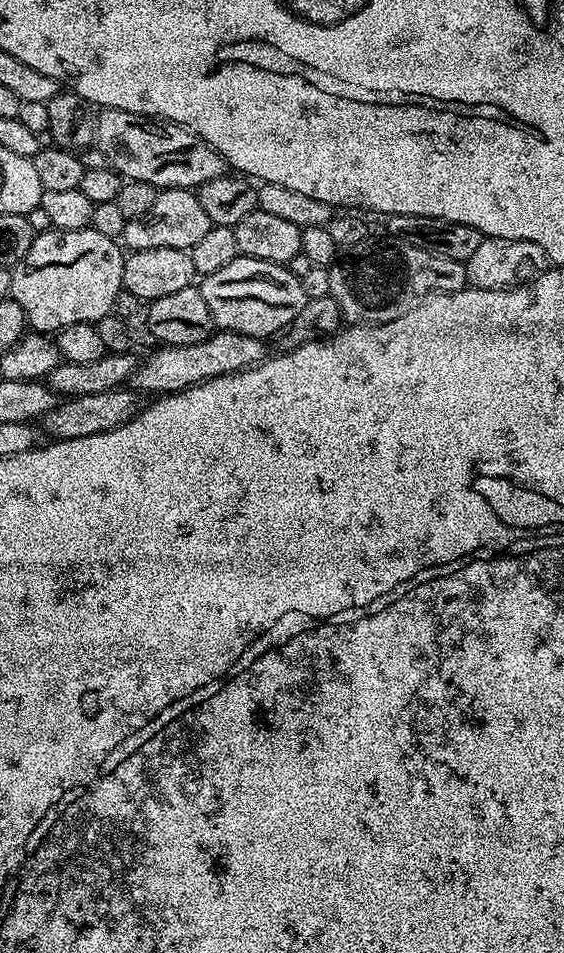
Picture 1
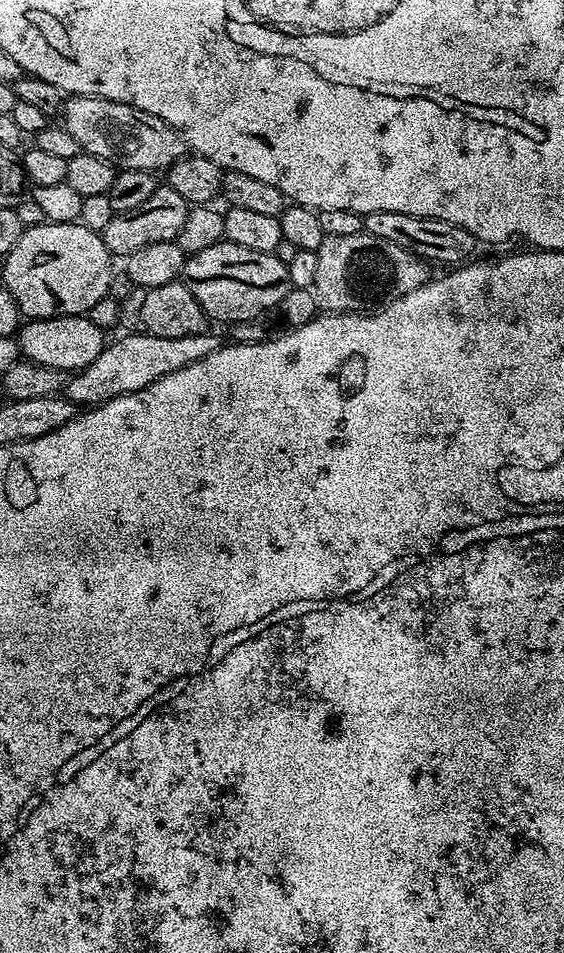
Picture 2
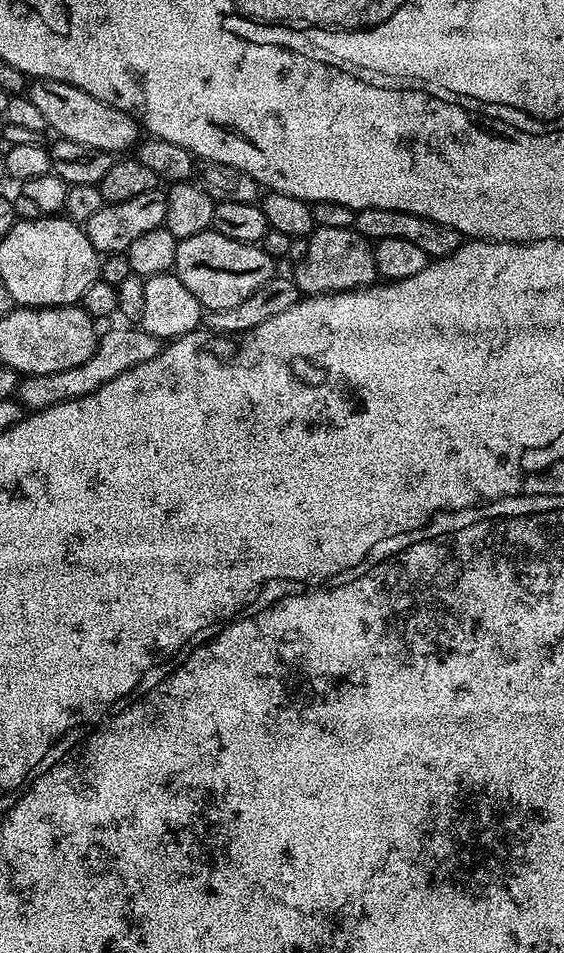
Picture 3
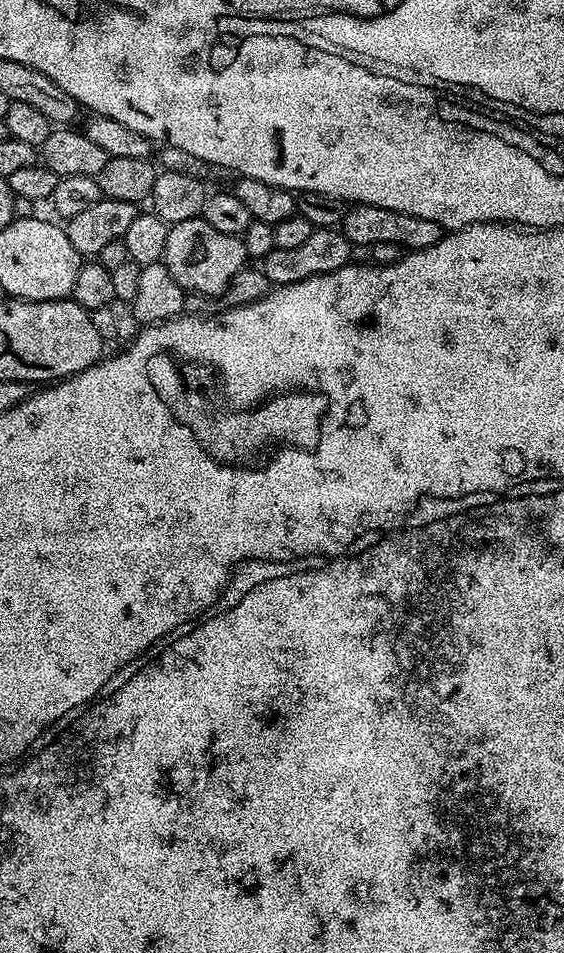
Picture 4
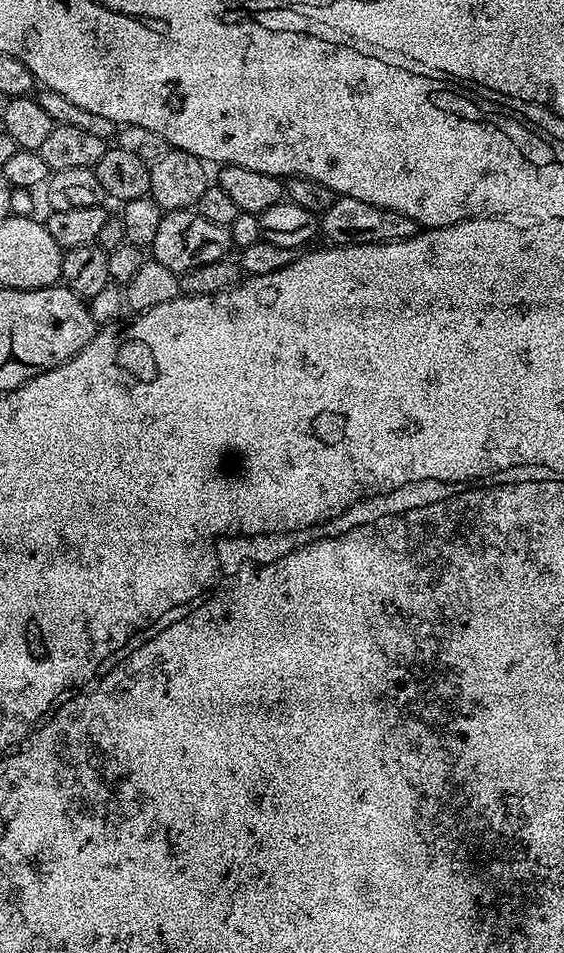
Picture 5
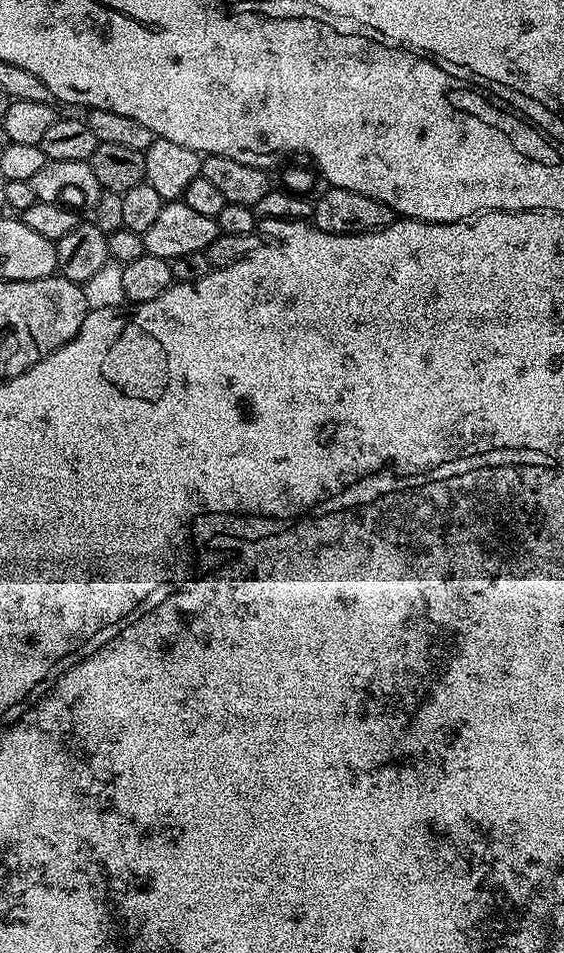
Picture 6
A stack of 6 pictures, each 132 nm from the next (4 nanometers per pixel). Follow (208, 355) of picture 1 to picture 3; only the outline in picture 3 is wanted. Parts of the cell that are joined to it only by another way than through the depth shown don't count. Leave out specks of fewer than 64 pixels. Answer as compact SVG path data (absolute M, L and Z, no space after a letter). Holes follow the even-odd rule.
M124 326L128 328L112 328L108 333L99 337L94 354L82 362L82 366L70 366L70 370L58 370L54 374L38 374L24 376L16 387L15 399L19 400L21 408L29 413L41 412L50 406L58 406L67 400L82 398L98 386L106 386L118 374L126 374L134 366L142 362L150 362L159 354L162 342L156 336L151 336L139 326Z

